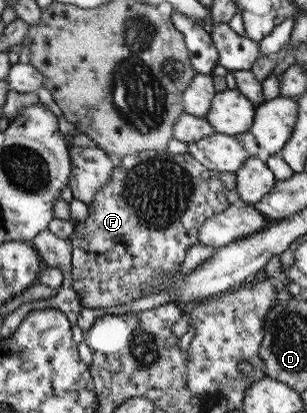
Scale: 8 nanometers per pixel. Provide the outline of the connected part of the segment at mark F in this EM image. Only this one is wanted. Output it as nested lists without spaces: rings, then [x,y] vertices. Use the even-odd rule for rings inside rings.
[[[166,150],[161,151],[144,151],[136,155],[130,155],[123,159],[122,164],[115,167],[114,174],[109,182],[96,193],[94,199],[88,204],[88,217],[81,222],[75,224],[75,231],[72,237],[69,238],[73,246],[73,267],[70,271],[72,276],[72,287],[76,292],[80,292],[81,307],[98,308],[98,307],[112,307],[114,305],[121,305],[130,303],[140,298],[142,290],[146,290],[146,284],[160,278],[162,274],[168,274],[174,270],[180,269],[180,266],[186,258],[189,248],[198,244],[198,230],[200,226],[214,216],[214,214],[222,213],[228,209],[230,204],[226,198],[227,188],[219,180],[219,173],[211,171],[204,167],[202,163],[198,162],[190,153],[184,155],[173,155]]]

